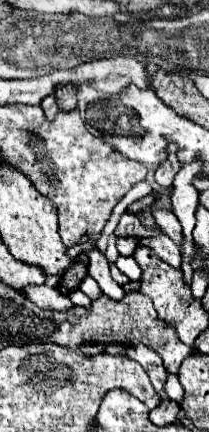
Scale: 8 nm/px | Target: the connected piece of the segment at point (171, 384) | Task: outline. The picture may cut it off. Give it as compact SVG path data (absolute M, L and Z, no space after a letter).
M168 375L166 377L166 383L164 383L164 393L172 399L172 401L176 401L176 403L180 403L182 401L182 397L184 397L184 389L182 389L182 385L180 385L180 381L178 381L178 377L176 375Z

